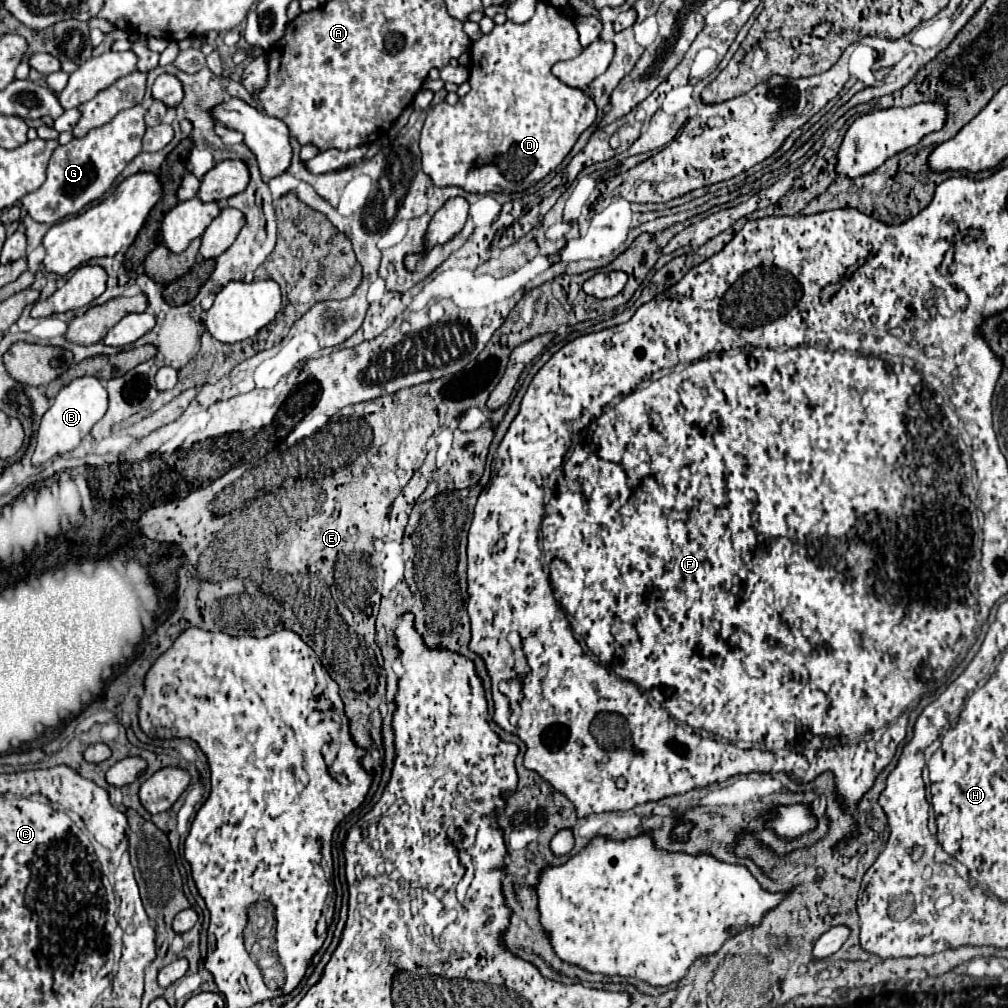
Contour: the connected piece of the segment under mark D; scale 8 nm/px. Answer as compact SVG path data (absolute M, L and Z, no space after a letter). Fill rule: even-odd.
M540 1L536 5L536 13L532 15L530 21L526 23L514 23L514 21L506 21L504 25L496 25L488 35L482 35L476 43L472 43L470 47L470 93L460 97L460 101L456 105L448 105L446 101L438 103L426 117L424 121L424 129L422 129L422 139L420 139L420 151L422 151L422 169L424 173L432 179L434 185L438 187L460 187L468 193L502 193L502 195L512 195L512 193L522 193L530 187L534 187L540 179L544 179L548 173L552 173L562 161L564 157L570 153L572 145L576 143L576 139L580 137L580 133L584 129L588 129L594 119L596 119L596 105L594 101L584 95L580 89L572 89L568 85L564 85L562 81L558 81L554 75L552 75L552 65L558 63L558 61L566 61L566 59L574 59L576 55L582 53L582 45L578 41L578 31L576 31L576 25L570 17L566 17L564 13L560 13L554 5L550 3L544 3Z

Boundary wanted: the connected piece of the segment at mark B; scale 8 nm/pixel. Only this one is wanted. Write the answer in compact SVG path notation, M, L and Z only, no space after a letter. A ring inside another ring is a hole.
M78 377L70 381L54 399L52 407L44 413L38 435L36 435L36 451L32 455L34 465L42 465L56 455L68 453L80 445L80 441L90 433L94 423L104 417L108 409L108 393L96 377Z

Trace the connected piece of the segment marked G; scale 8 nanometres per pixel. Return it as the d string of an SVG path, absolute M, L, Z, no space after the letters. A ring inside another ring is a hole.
M134 105L120 111L110 123L92 129L82 139L72 139L68 145L56 147L46 169L46 181L40 189L24 195L20 199L22 209L40 223L54 225L56 221L80 213L88 203L100 199L114 183L114 179L124 171L124 167L140 153L140 141L146 131L144 123L146 109Z

